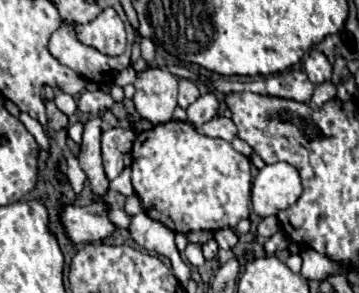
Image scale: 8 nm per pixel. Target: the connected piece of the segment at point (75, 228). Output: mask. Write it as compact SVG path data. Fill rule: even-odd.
M94 202L88 206L62 206L60 220L66 236L74 244L98 242L114 232L114 224L108 220L108 206Z

